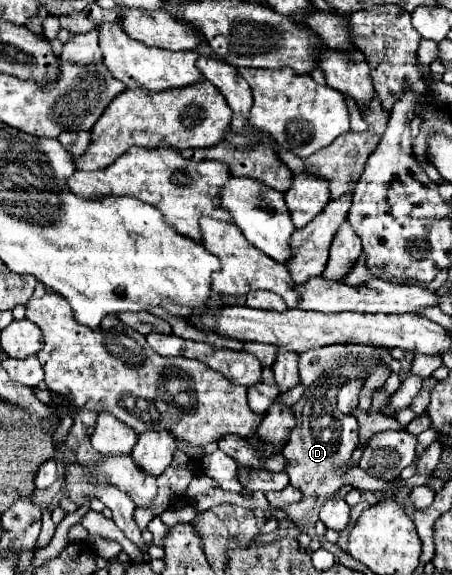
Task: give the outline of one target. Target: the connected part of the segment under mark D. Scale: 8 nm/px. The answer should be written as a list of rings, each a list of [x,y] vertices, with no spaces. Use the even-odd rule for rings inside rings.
[[[335,343],[331,347],[319,347],[315,351],[305,351],[299,353],[299,375],[301,375],[301,385],[303,385],[303,395],[301,399],[291,407],[295,415],[295,429],[291,431],[289,443],[283,447],[283,455],[289,459],[287,465],[287,475],[289,475],[289,485],[299,489],[303,495],[309,497],[331,497],[337,493],[339,487],[343,485],[353,485],[357,489],[367,489],[367,491],[391,491],[397,489],[397,485],[403,487],[417,487],[425,485],[429,477],[413,475],[409,479],[393,479],[393,481],[381,481],[359,467],[347,467],[351,453],[357,447],[357,419],[353,415],[343,415],[337,409],[337,391],[343,383],[349,383],[351,379],[367,379],[373,367],[385,365],[385,361],[373,357],[375,345],[359,345],[359,343]],[[355,353],[369,353],[367,357],[357,357]]]

